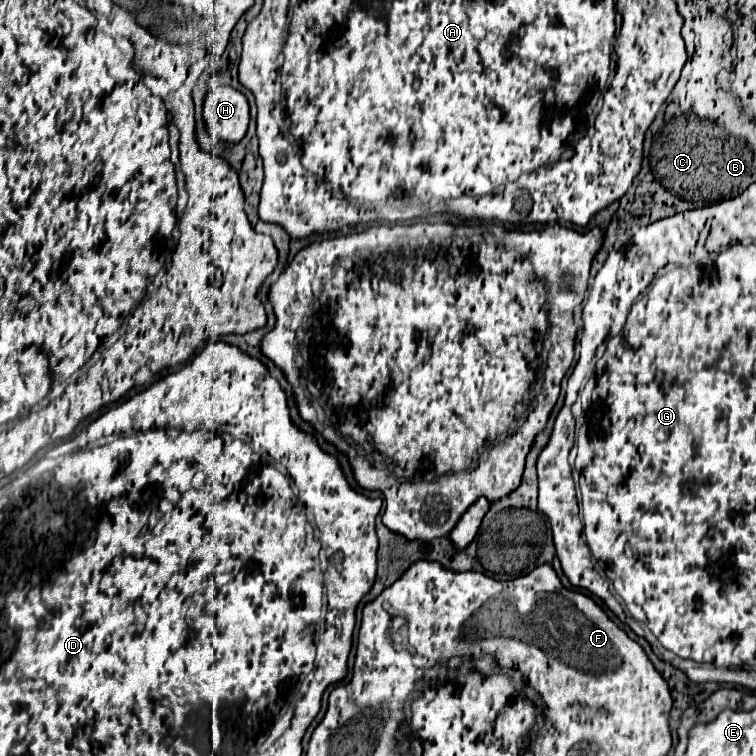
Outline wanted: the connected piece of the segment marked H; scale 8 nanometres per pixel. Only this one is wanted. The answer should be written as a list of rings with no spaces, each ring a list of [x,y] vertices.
[[[215,86],[205,96],[207,130],[225,142],[239,142],[249,124],[249,102],[233,86]]]

